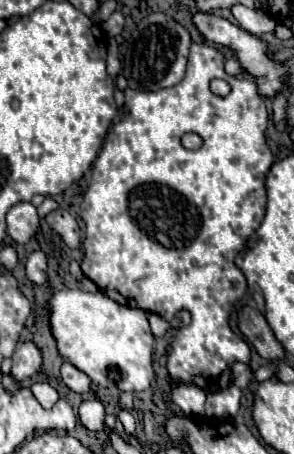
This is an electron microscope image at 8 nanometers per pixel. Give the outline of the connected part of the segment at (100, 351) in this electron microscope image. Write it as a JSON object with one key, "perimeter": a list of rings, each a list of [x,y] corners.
{"perimeter":[[[62,289],[50,295],[50,329],[58,343],[58,353],[86,373],[98,387],[118,389],[118,391],[146,391],[154,377],[152,371],[152,343],[154,337],[150,333],[150,325],[146,313],[142,309],[132,309],[126,305],[118,305],[104,293],[88,293],[82,289]]]}

